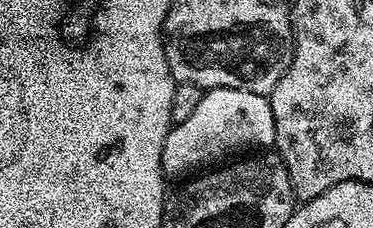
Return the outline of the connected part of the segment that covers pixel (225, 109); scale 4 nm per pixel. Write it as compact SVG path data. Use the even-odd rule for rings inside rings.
M240 88L206 90L203 93L200 104L196 104L196 109L188 115L188 120L171 125L162 149L162 172L170 180L182 177L182 179L185 179L187 176L214 164L209 164L209 162L214 162L217 158L224 157L225 154L235 153L234 155L237 155L239 152L249 151L246 150L249 146L258 146L254 148L270 148L274 146L274 121L272 120L272 108L270 107L269 97L256 92L244 92Z

